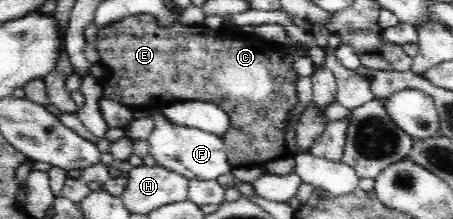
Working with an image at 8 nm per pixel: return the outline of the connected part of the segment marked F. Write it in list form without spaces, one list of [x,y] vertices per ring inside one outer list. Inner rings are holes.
[[[158,114],[154,118],[156,126],[148,138],[148,151],[156,159],[157,166],[162,166],[190,180],[214,180],[231,172],[232,167],[228,163],[226,147],[220,135],[205,132],[200,128],[173,124],[162,118],[162,115]]]

